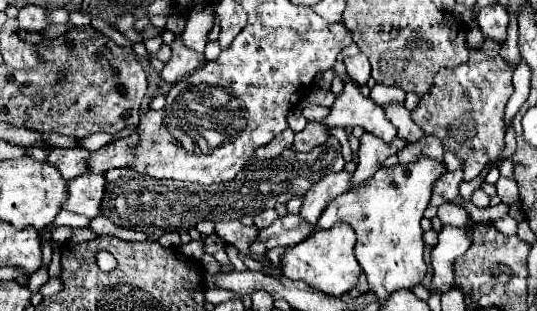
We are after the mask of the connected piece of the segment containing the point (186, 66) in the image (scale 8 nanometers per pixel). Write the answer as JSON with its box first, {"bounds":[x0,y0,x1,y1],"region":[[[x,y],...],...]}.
{"bounds":[162,37,206,83],"region":[[[176,37],[174,43],[172,43],[172,59],[162,69],[162,79],[168,81],[168,83],[176,83],[178,79],[200,69],[204,63],[206,63],[204,55],[188,49],[182,43],[182,37]]]}

